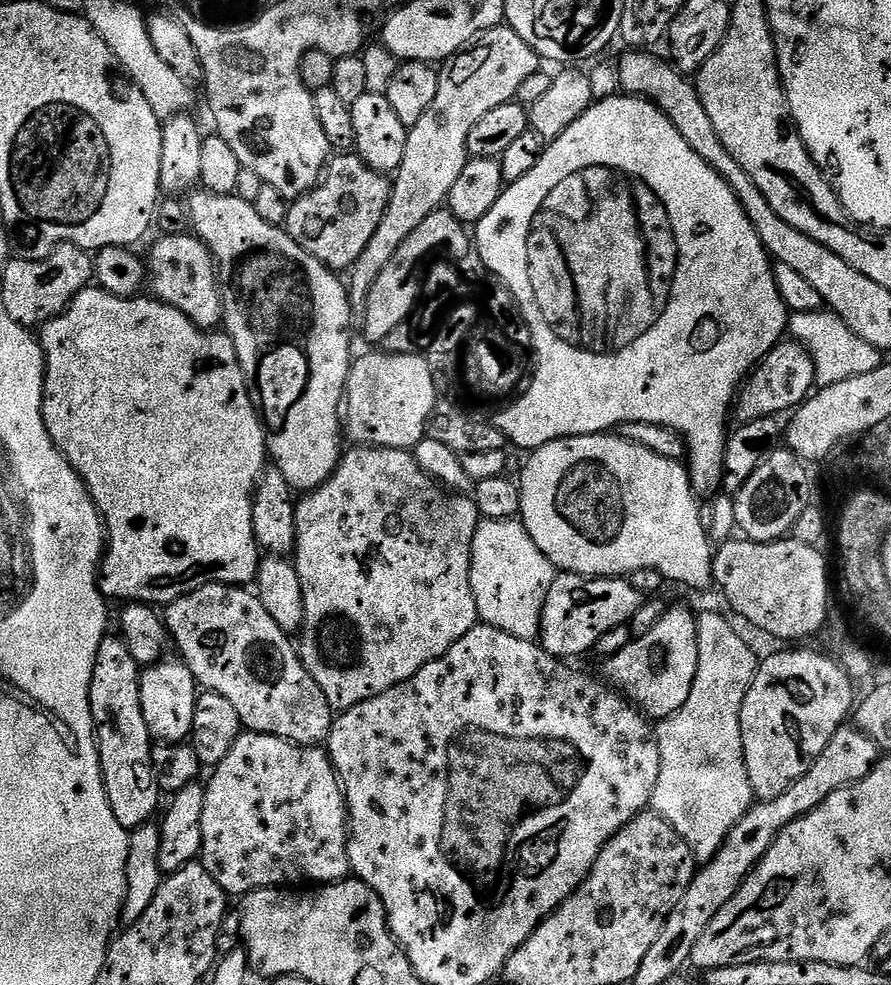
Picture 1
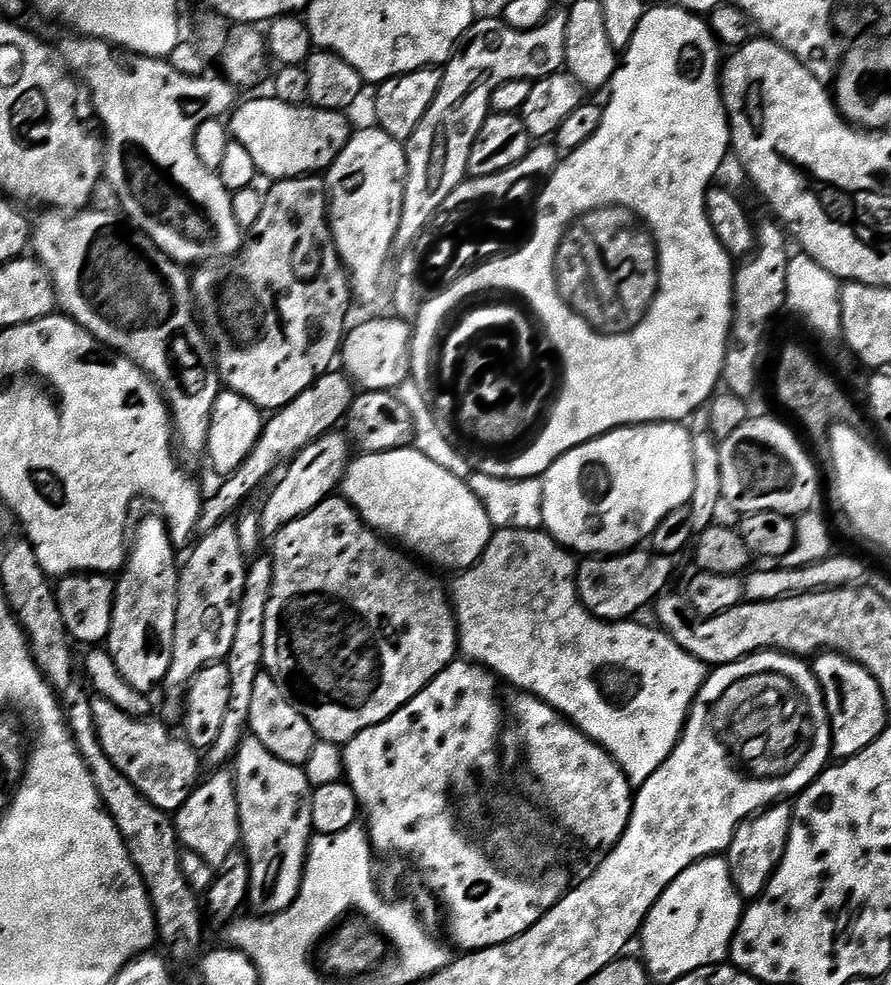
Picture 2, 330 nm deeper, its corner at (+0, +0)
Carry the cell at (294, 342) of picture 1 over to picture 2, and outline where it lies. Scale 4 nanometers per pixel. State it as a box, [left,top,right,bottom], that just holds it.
[58,34,245,266]

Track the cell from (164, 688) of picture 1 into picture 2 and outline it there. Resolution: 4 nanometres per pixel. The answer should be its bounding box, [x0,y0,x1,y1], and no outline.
[106,514,180,693]

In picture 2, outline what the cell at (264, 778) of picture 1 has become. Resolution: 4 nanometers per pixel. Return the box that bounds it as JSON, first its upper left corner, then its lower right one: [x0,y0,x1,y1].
[174,770,241,866]

